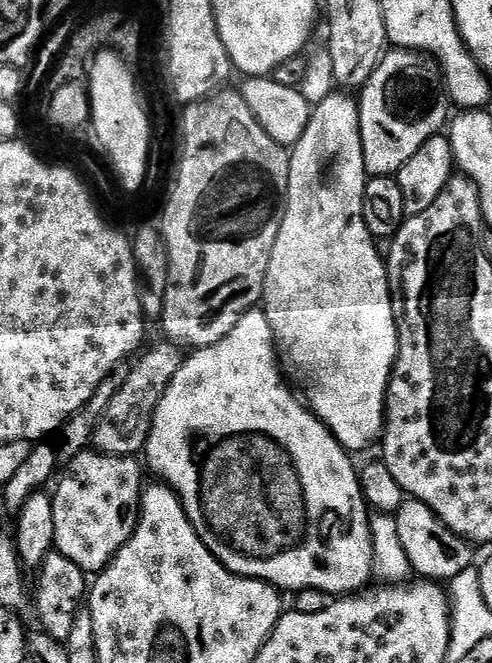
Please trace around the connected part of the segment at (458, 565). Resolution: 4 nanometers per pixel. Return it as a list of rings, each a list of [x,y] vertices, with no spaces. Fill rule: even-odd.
[[[404,498],[394,515],[398,522],[398,538],[406,549],[406,558],[410,558],[410,566],[417,577],[433,582],[450,582],[462,570],[473,567],[473,545],[461,536],[455,536],[432,513],[430,506],[420,500]]]

